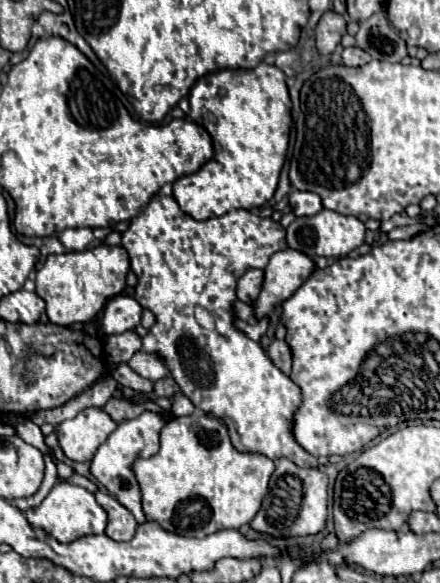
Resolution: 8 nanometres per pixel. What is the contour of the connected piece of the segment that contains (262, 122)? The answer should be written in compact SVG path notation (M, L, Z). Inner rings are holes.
M259 63L251 71L217 71L201 77L189 93L189 117L209 131L215 155L197 173L173 183L179 207L197 221L221 217L235 209L253 209L267 203L279 183L291 129L291 99L285 73L275 65Z

